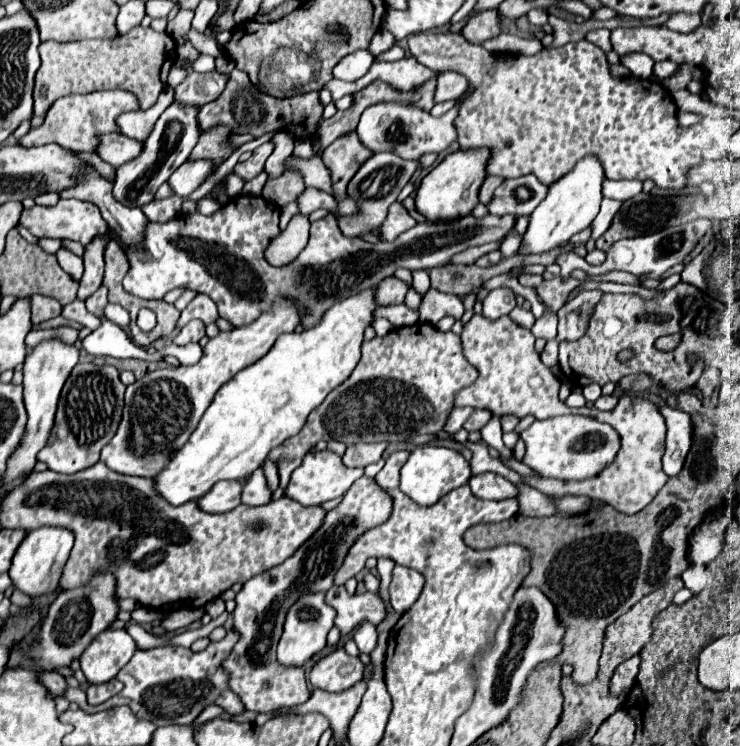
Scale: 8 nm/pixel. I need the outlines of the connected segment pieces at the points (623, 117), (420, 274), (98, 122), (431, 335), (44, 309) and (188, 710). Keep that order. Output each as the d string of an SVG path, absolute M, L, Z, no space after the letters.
M420 32L408 38L408 50L412 56L436 70L456 70L468 78L468 90L456 100L458 104L458 144L462 150L488 148L490 160L486 172L502 178L518 178L534 174L544 186L554 184L566 176L578 160L592 154L600 160L606 178L622 180L652 180L658 188L682 190L686 188L686 174L690 168L702 162L698 138L692 128L682 128L676 120L676 104L662 84L640 78L612 78L608 72L606 54L588 40L568 42L560 48L546 48L534 56L520 54L494 54L482 46L470 44L462 34L430 34Z
M416 270L416 272L412 272L412 276L414 276L414 290L420 294L420 296L426 296L426 292L430 290L430 276L428 276L428 272L426 270Z
M104 90L104 92L92 92L84 96L64 96L54 102L54 106L48 110L46 120L40 128L30 130L20 144L22 146L42 146L42 144L60 144L64 148L80 150L80 152L92 152L96 144L100 142L100 136L108 132L120 132L116 120L120 114L138 110L140 104L132 92L124 90Z
M416 322L364 342L362 358L350 378L310 412L300 434L284 440L270 452L268 458L280 474L280 488L288 486L292 470L300 466L304 454L318 440L338 440L344 444L404 442L420 434L442 432L454 410L456 392L470 386L476 378L476 368L462 356L460 336L442 332L432 324Z
M32 294L28 296L30 300L30 312L32 312L32 324L38 324L42 320L50 320L50 318L56 318L60 316L62 312L62 306L56 304L56 300L52 298L44 298L40 294Z
M234 628L226 632L226 638L220 642L210 642L206 650L192 652L190 648L180 646L160 646L150 650L138 650L132 660L118 672L118 680L124 684L122 692L116 694L112 700L104 702L102 706L90 708L94 710L108 710L114 706L130 706L132 712L148 720L156 726L192 726L192 722L198 718L198 714L216 702L222 692L228 688L228 672L224 672L224 660L228 658L228 652L232 652L238 634Z

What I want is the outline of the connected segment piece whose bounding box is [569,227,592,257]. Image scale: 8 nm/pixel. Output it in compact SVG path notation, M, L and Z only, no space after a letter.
M588 227L571 238L569 243L572 244L572 246L574 246L574 253L582 257L586 256L586 242L589 240L591 236L591 231L591 227Z

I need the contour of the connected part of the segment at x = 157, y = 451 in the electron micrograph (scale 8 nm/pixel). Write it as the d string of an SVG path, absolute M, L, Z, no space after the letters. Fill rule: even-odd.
M280 300L272 312L262 314L248 326L220 332L204 346L202 358L192 366L160 368L144 374L126 388L126 404L116 436L102 448L102 462L120 474L128 476L158 476L172 456L188 442L200 418L210 406L214 394L222 384L234 378L240 370L258 362L274 346L276 338L292 332L300 324L300 312L290 300Z

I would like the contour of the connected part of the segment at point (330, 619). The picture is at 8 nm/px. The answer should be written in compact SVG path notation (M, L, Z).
M308 594L302 596L288 612L286 624L284 624L284 634L278 644L278 662L282 666L298 666L302 668L310 658L314 658L318 652L326 648L326 636L330 628L334 626L336 610L330 608L324 602L324 594Z

